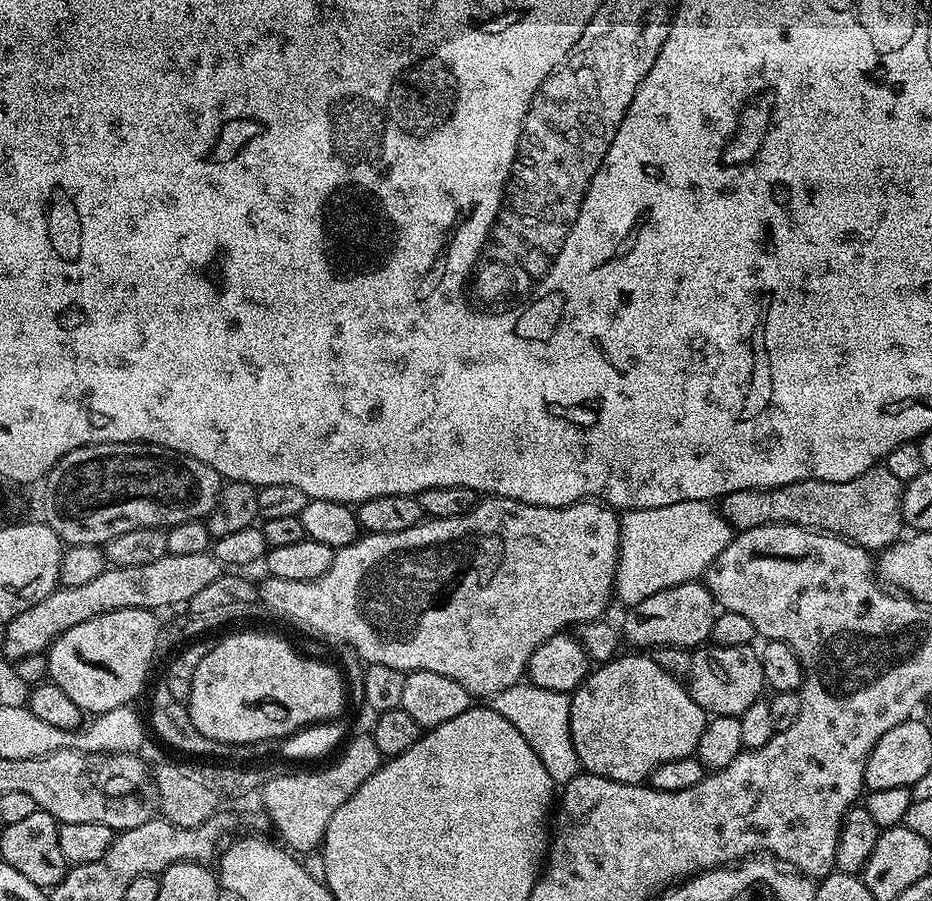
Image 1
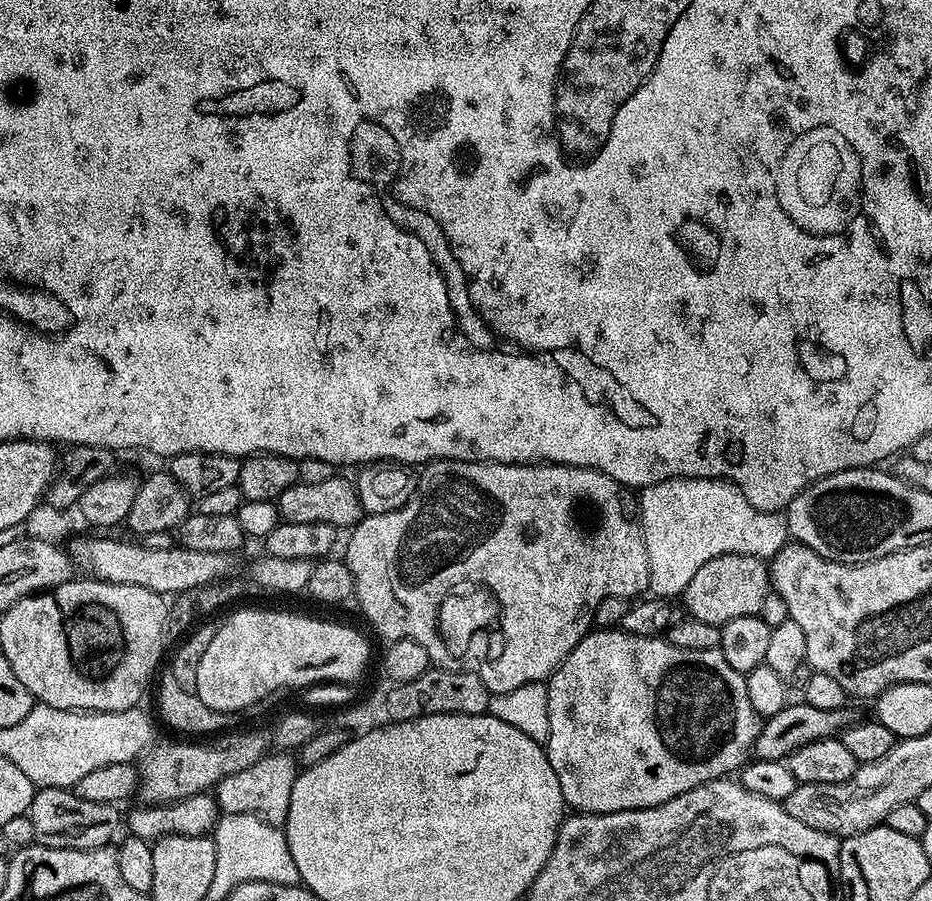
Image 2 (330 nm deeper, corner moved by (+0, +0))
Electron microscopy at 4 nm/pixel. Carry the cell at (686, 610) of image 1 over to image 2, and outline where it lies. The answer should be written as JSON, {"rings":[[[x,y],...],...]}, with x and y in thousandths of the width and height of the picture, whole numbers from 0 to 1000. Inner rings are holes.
{"rings":[[[775,615],[770,619],[762,619],[762,624],[740,642],[732,669],[738,674],[739,685],[775,695],[788,686],[813,684],[825,655],[826,630],[821,623],[800,615]]]}

